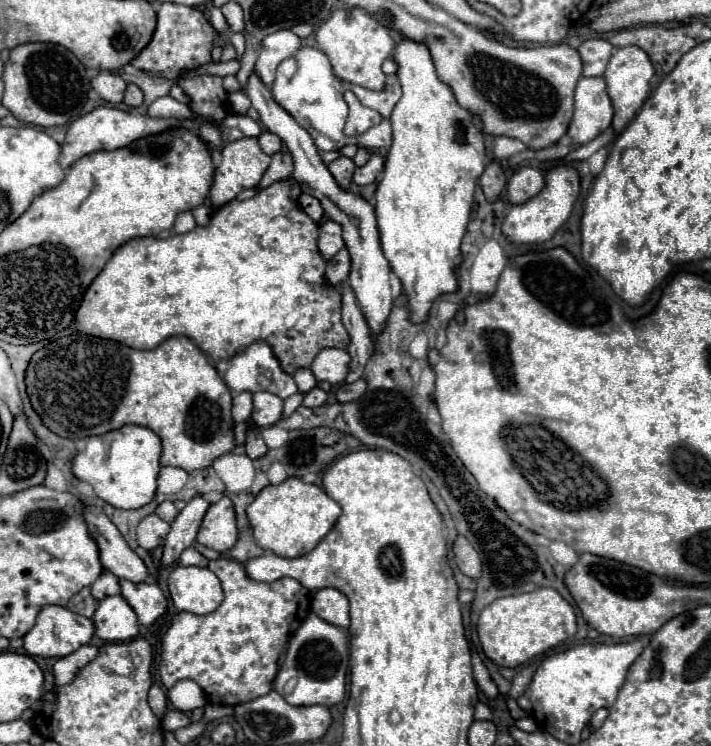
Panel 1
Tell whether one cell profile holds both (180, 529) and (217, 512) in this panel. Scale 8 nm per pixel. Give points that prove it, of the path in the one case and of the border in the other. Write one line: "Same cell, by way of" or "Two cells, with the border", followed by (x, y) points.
Two cells, with the border (197, 542), (197, 534), (200, 525), (202, 524), (202, 519), (204, 518), (206, 511), (208, 510), (209, 504)

